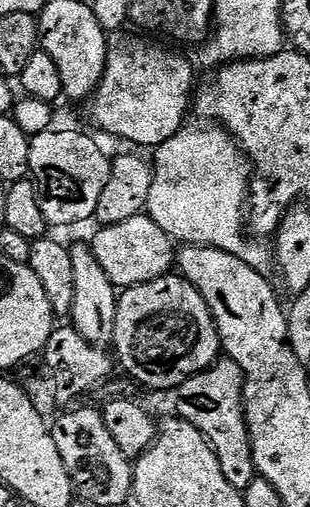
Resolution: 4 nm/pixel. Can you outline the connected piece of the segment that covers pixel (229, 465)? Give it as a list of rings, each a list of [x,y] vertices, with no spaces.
[[[220,358],[201,374],[186,380],[175,400],[178,419],[188,420],[211,443],[211,449],[221,462],[221,474],[225,474],[229,486],[246,490],[257,478],[251,435],[247,425],[247,413],[243,398],[243,371],[237,362]]]

